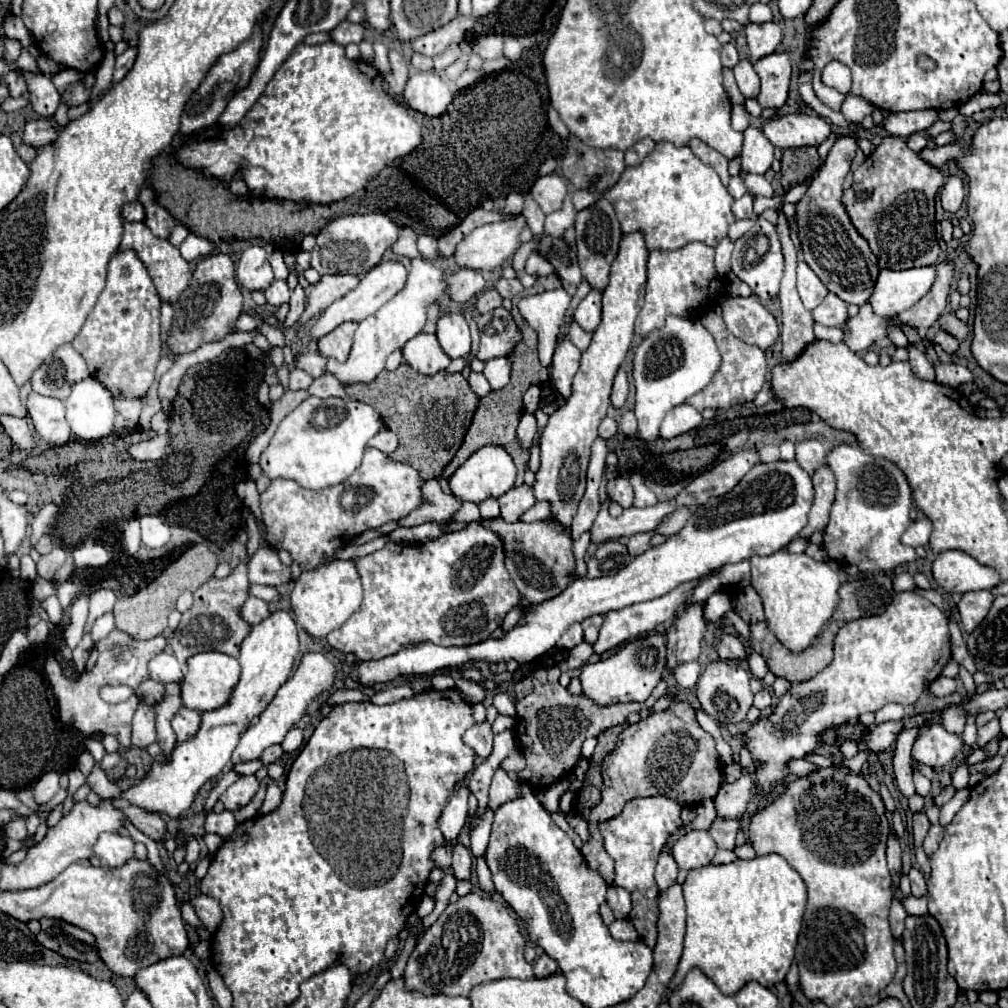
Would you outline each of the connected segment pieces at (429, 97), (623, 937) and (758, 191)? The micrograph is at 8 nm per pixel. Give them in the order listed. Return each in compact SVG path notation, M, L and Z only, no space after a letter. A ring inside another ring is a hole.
M430 69L414 73L404 89L404 101L430 117L438 117L450 105L450 87L444 81L444 75Z
M628 919L614 921L610 925L610 935L620 941L638 941L638 931L634 931L634 925Z
M740 169L740 177L744 179L744 185L748 189L748 193L752 195L762 195L762 197L774 197L774 191L772 191L772 185L764 179L764 175L752 175L752 173L746 173Z

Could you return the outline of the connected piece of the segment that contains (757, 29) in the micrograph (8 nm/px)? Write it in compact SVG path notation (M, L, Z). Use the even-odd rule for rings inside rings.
M774 21L762 23L762 25L748 23L746 41L748 41L748 49L750 49L750 59L756 63L758 59L772 55L774 51L780 49L780 45L784 41L784 33L782 33L782 27Z

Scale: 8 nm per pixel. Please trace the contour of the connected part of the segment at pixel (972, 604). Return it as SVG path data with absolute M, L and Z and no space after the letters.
M974 591L962 595L958 603L958 611L960 611L960 621L968 633L974 631L974 627L986 617L986 613L992 607L992 601L994 595L990 591Z

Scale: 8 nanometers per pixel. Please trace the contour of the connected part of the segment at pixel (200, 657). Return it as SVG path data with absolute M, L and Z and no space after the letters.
M220 651L198 653L188 659L188 673L184 675L184 681L182 681L182 705L198 713L214 711L222 707L226 699L230 699L230 691L234 691L234 687L238 685L238 679L240 679L240 663L234 657Z

